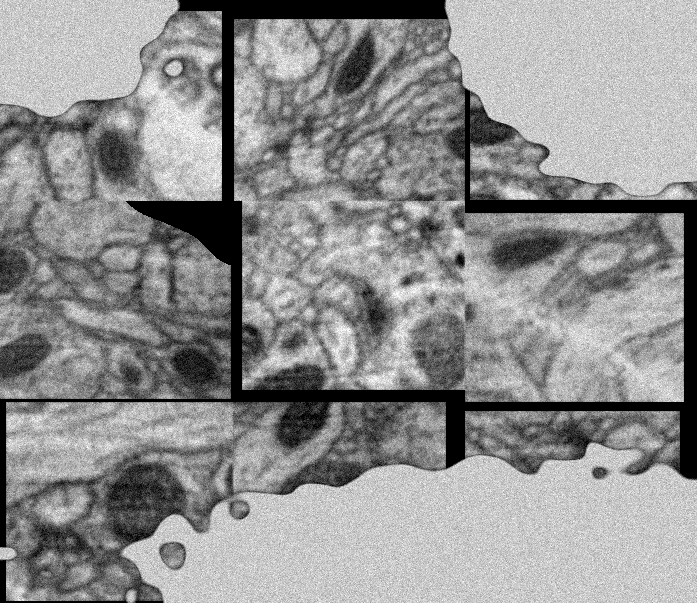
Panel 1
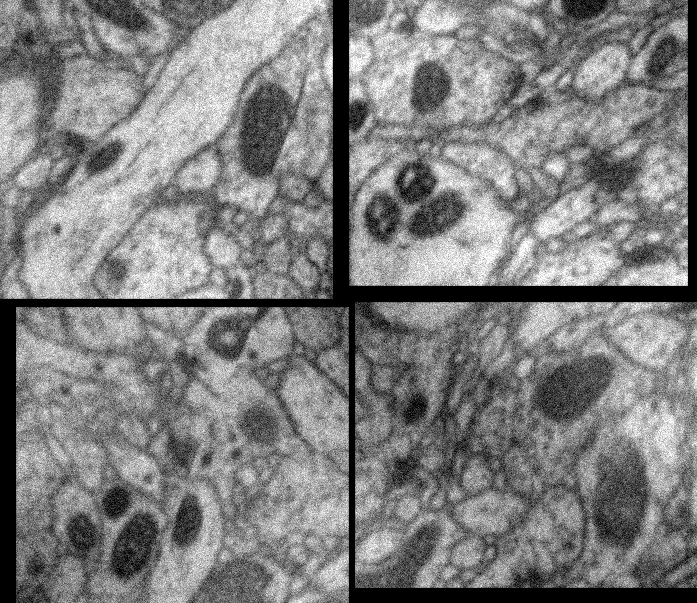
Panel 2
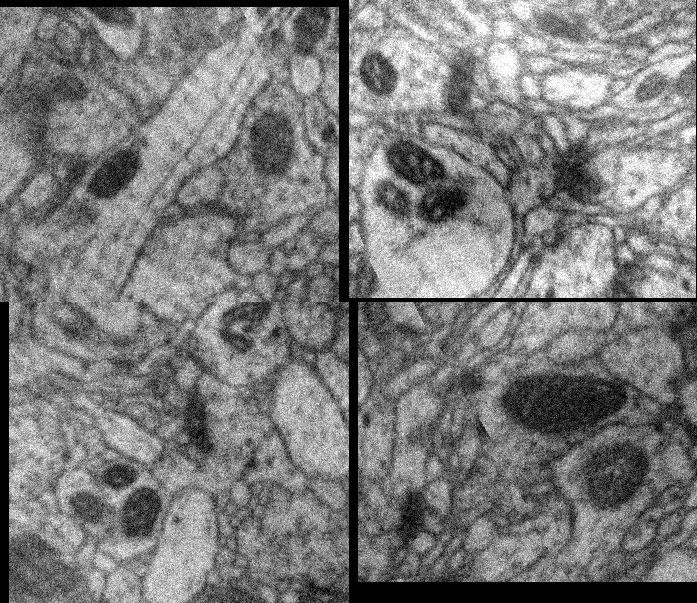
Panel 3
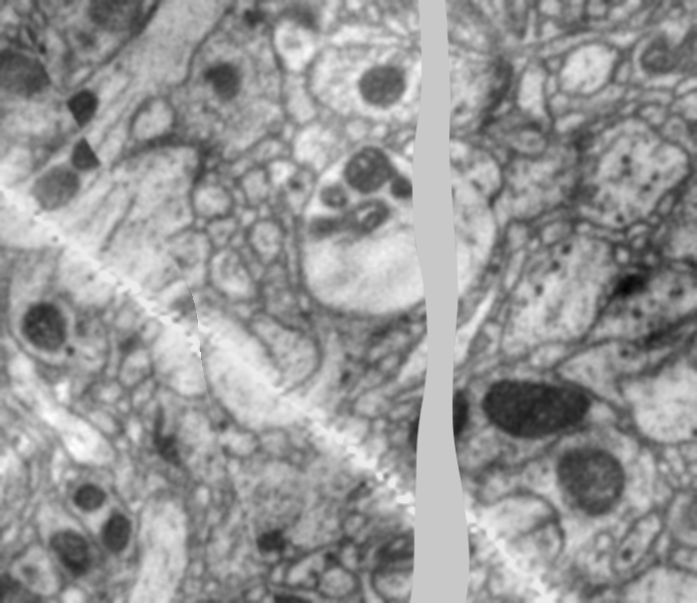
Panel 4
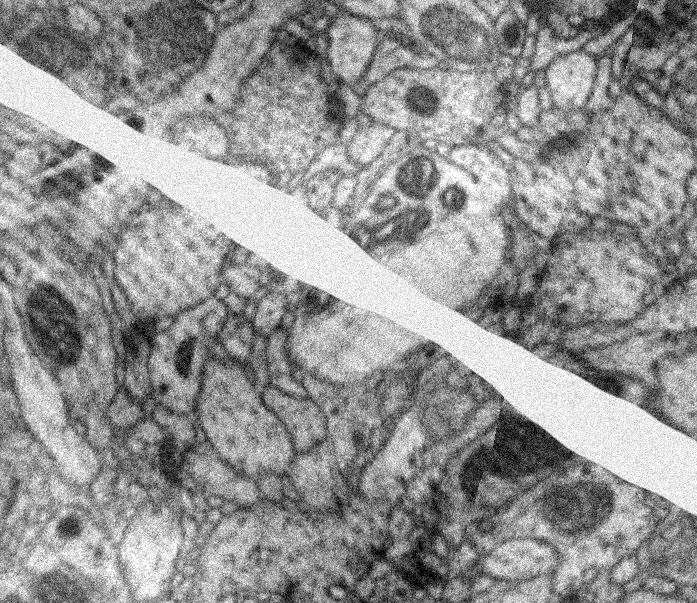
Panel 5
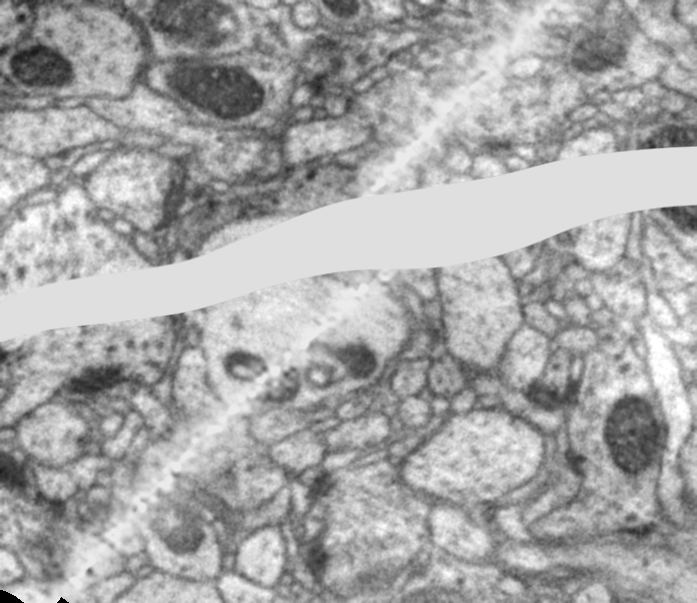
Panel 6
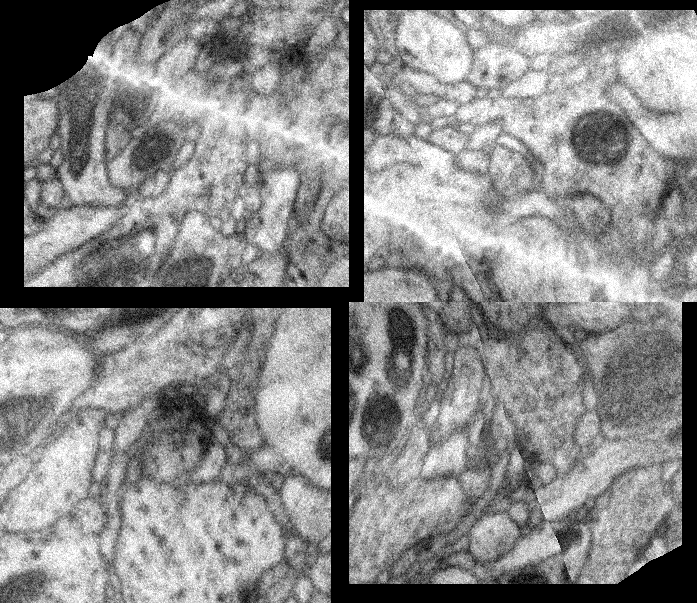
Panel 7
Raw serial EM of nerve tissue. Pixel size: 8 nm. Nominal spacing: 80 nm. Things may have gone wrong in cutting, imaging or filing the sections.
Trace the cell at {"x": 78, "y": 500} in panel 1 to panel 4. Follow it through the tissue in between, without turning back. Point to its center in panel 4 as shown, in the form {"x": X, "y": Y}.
{"x": 157, "y": 121}

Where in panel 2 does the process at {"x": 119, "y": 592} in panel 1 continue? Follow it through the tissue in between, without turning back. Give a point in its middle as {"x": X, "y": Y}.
{"x": 324, "y": 221}

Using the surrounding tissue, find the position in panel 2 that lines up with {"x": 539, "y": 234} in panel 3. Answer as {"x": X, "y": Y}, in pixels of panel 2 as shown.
{"x": 534, "y": 239}

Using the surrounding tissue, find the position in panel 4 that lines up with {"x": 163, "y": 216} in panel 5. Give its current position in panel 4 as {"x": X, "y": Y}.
{"x": 132, "y": 158}

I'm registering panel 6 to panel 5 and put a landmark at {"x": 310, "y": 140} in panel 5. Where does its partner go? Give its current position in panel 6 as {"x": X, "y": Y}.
{"x": 351, "y": 475}

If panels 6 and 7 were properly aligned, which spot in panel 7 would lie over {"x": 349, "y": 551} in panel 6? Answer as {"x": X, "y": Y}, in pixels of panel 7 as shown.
{"x": 534, "y": 421}

